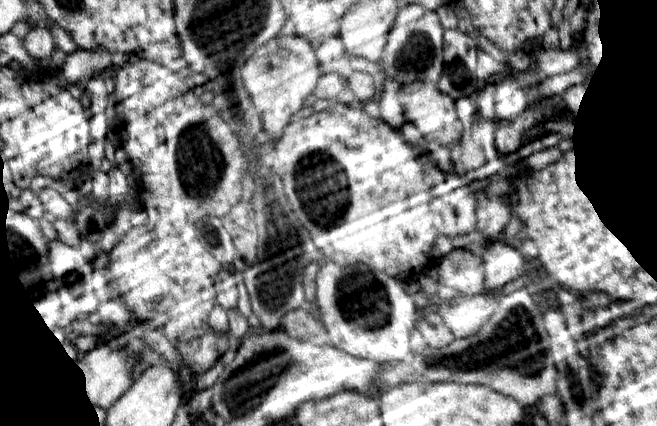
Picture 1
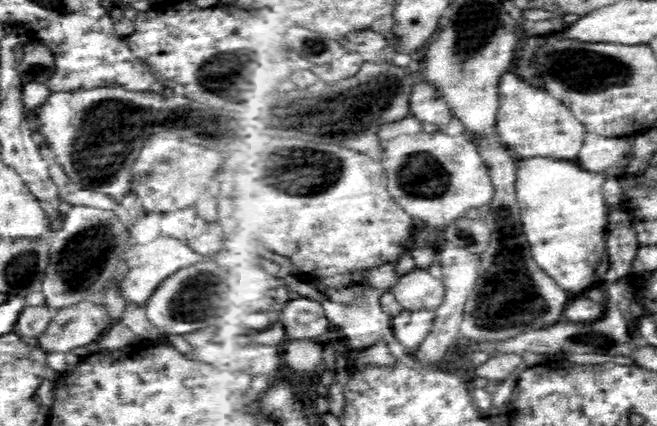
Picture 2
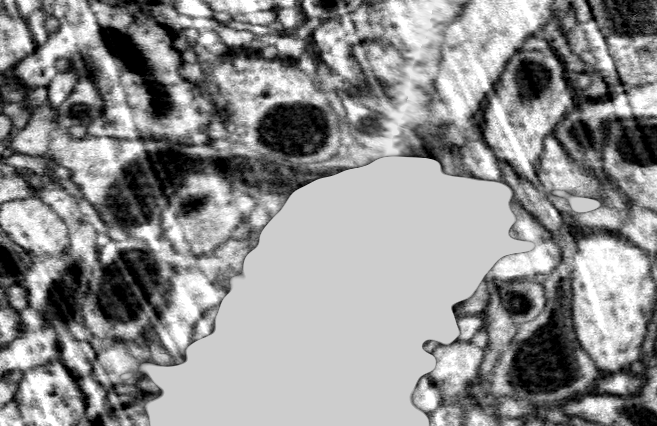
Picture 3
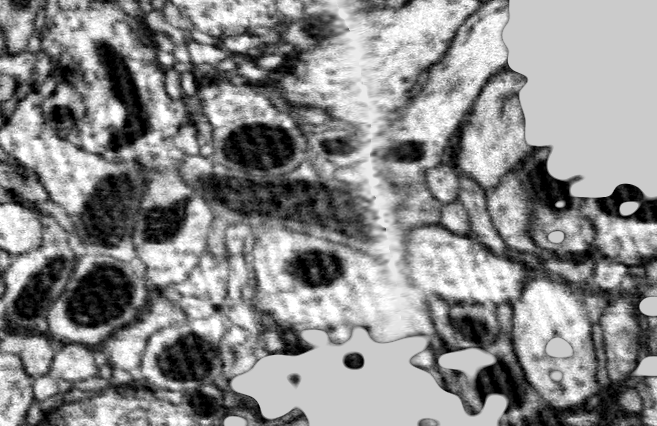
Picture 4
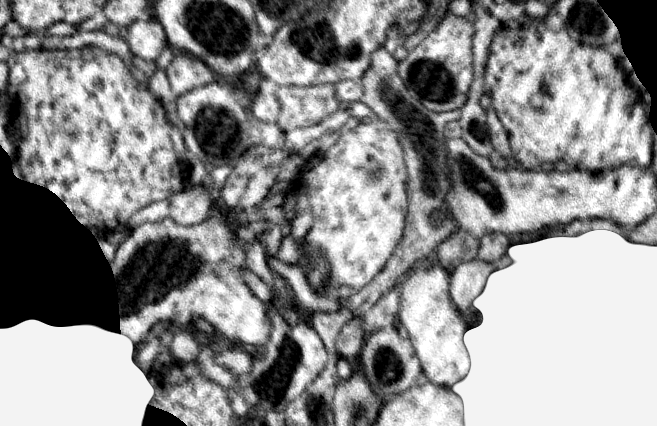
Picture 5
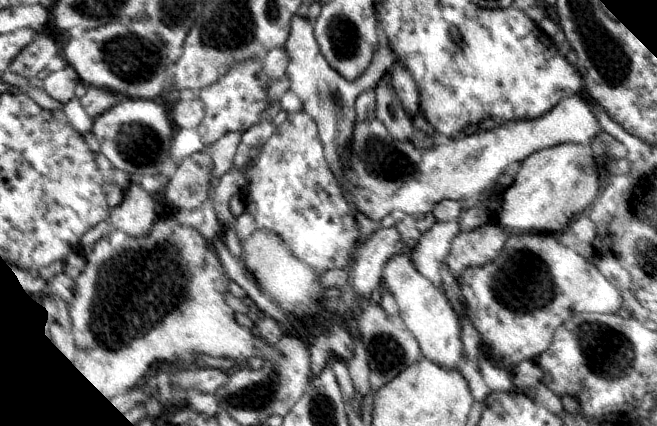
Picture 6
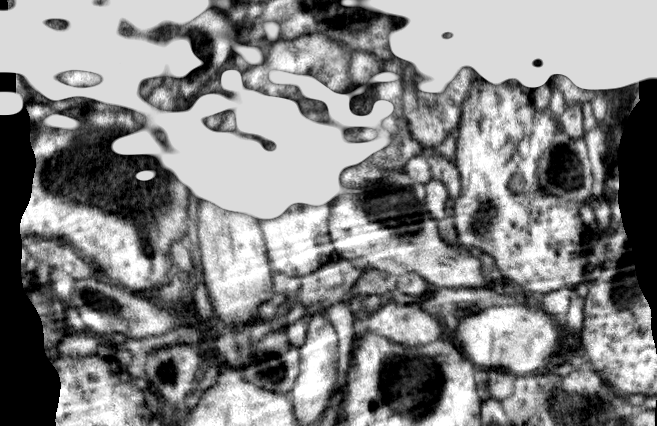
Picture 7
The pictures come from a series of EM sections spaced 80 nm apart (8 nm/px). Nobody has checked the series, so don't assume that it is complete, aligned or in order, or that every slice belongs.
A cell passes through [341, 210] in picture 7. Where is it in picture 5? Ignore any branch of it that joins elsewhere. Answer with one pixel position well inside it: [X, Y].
[480, 198]

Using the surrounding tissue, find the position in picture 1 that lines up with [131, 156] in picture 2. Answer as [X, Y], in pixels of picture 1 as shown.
[257, 35]

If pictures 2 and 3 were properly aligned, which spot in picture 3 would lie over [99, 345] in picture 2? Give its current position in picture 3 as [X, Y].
[146, 386]

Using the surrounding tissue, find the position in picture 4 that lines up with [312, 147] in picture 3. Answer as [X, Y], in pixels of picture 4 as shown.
[277, 160]

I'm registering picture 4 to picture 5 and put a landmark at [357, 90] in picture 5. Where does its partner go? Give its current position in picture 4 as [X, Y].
[221, 220]

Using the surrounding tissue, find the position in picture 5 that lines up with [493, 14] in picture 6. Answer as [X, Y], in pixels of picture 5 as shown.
[589, 60]

